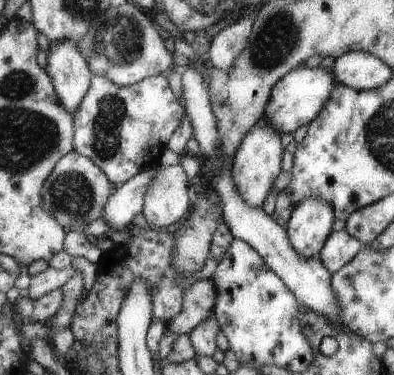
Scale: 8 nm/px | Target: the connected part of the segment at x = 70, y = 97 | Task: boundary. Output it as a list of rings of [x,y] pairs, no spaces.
[[[59,38],[49,44],[46,50],[46,66],[45,71],[52,79],[54,90],[61,105],[71,113],[74,107],[80,102],[80,99],[85,95],[90,84],[92,73],[87,67],[87,62],[80,54],[77,45],[72,39],[66,40]]]

